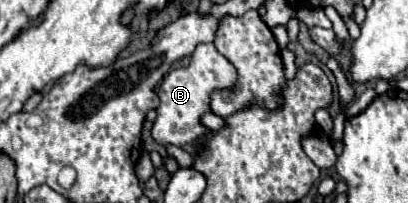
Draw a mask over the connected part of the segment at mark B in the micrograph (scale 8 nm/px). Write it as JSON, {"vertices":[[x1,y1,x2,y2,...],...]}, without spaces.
{"vertices":[[201,43,191,55,191,63,183,69,169,71,161,85,157,87,159,107,157,107,157,119,153,121,153,139,167,147,177,145,185,147,197,139,209,137,209,129,201,123,201,117,211,111,211,95,219,89,231,89,237,83,237,71,229,63,227,57,219,55,213,43]]}

